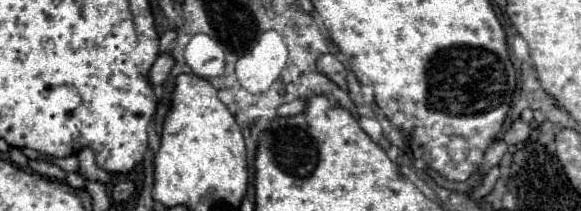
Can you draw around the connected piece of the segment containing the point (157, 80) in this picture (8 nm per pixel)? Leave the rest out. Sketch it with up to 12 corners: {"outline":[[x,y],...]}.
{"outline":[[159,55],[149,71],[149,83],[161,85],[167,79],[173,59]]}

